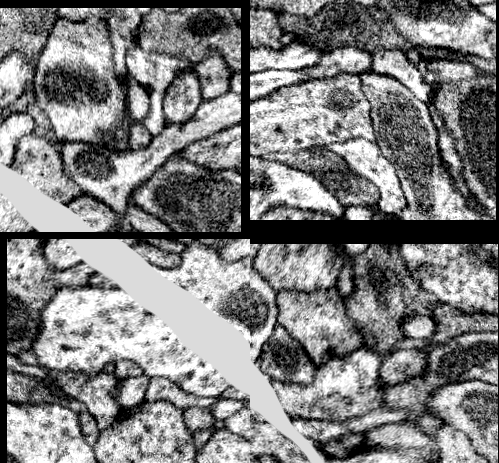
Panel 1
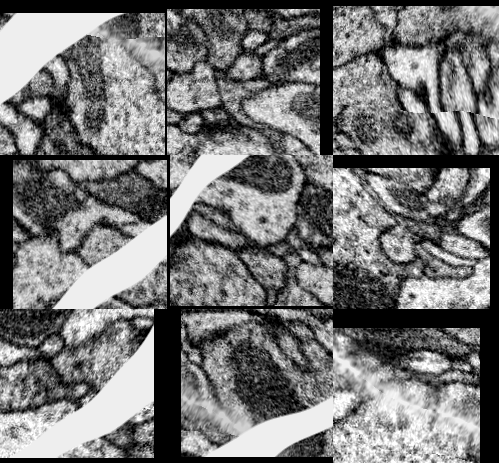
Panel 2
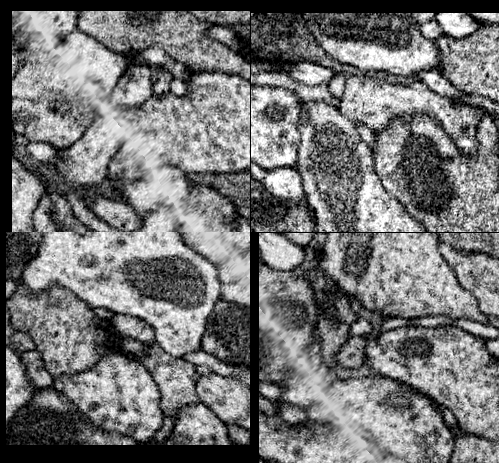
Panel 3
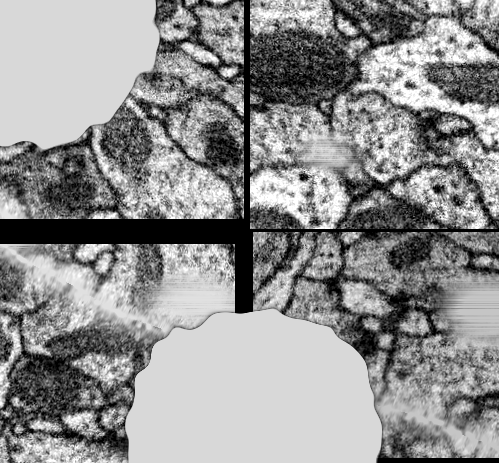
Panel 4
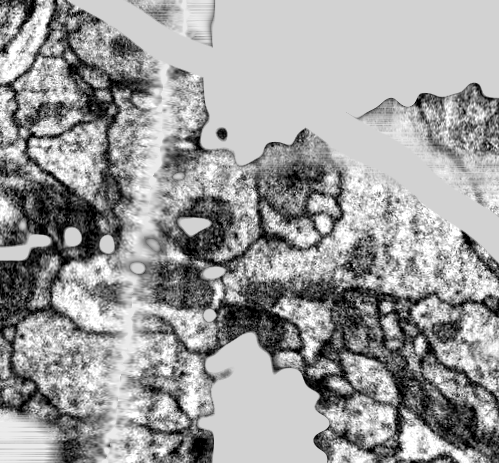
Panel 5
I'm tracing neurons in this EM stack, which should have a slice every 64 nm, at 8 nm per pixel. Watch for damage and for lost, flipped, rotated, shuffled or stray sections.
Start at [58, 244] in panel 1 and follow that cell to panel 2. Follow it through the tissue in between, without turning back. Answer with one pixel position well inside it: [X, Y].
[398, 247]

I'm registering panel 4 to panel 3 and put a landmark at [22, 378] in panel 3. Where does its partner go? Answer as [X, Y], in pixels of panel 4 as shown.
[350, 190]

